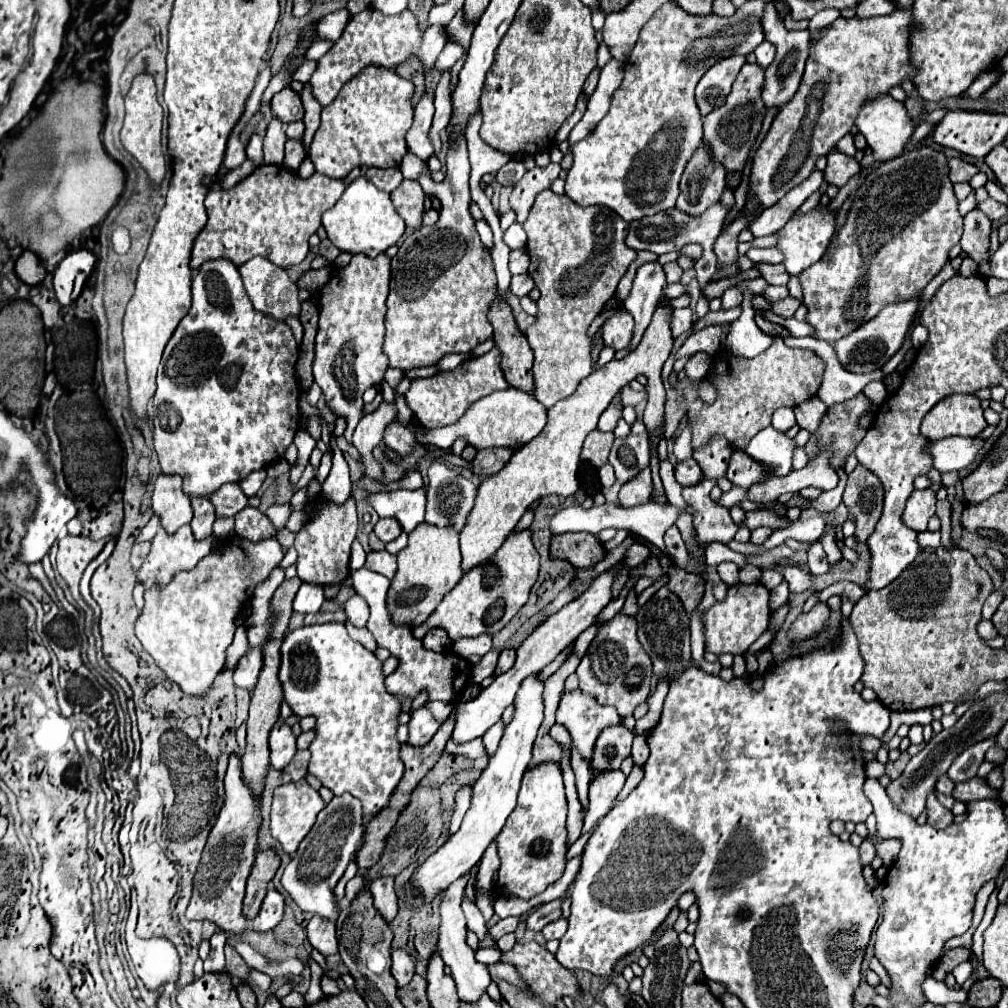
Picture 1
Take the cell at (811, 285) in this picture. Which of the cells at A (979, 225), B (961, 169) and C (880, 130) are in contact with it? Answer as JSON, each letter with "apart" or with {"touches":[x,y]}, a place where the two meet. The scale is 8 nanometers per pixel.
{"A":{"touches":[963,230]},"B":{"touches":[949,171]},"C":{"touches":[892,158]}}

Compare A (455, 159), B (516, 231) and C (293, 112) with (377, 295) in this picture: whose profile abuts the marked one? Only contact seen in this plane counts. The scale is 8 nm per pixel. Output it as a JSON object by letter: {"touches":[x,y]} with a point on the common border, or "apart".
{"A":{"touches":[385,315]},"B":"apart","C":"apart"}

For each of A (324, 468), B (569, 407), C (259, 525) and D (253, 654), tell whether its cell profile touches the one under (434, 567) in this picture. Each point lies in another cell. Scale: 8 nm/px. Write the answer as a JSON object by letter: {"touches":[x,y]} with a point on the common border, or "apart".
{"A":"apart","B":{"touches":[461,553]},"C":"apart","D":"apart"}

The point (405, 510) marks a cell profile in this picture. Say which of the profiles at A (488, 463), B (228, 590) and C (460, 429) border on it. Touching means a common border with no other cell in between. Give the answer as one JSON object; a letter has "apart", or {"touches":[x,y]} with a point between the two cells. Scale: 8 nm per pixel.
{"A":"apart","B":"apart","C":"apart"}

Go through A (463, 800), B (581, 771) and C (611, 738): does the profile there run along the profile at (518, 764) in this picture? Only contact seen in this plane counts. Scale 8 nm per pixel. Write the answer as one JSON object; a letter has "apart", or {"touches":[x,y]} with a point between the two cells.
{"A":{"touches":[464,814]},"B":"apart","C":"apart"}

